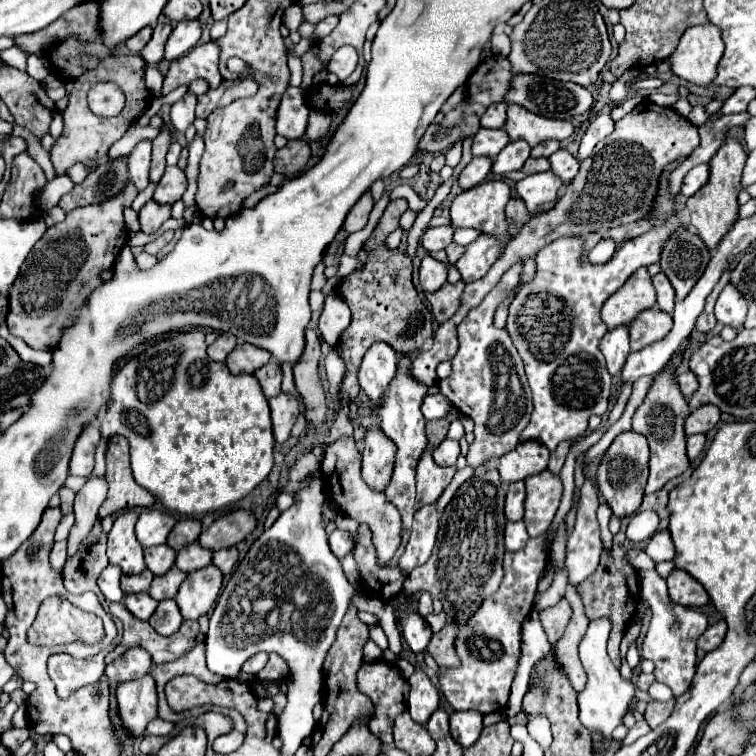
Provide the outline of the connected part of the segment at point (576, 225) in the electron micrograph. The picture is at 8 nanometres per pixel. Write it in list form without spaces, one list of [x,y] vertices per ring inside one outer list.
[[[650,100],[638,104],[630,114],[618,120],[614,126],[614,132],[606,136],[602,142],[598,142],[594,152],[588,156],[588,160],[580,164],[580,172],[572,180],[572,186],[564,190],[556,206],[546,214],[534,216],[528,222],[528,226],[524,226],[508,242],[504,254],[500,256],[500,260],[494,262],[494,266],[488,270],[484,278],[466,284],[460,300],[460,310],[448,322],[440,324],[440,328],[434,334],[434,346],[414,356],[410,366],[412,378],[418,378],[418,382],[424,382],[424,386],[436,384],[438,380],[436,366],[444,360],[452,360],[458,350],[456,326],[466,318],[468,310],[472,310],[484,300],[484,296],[500,282],[502,274],[514,262],[522,258],[534,258],[536,250],[558,240],[560,236],[568,236],[568,234],[586,236],[590,232],[606,232],[610,228],[628,224],[632,220],[648,218],[652,200],[658,188],[658,176],[664,170],[664,166],[674,162],[676,158],[686,158],[698,144],[700,144],[700,134],[690,120],[686,120],[684,116],[678,116],[674,108],[662,108]]]

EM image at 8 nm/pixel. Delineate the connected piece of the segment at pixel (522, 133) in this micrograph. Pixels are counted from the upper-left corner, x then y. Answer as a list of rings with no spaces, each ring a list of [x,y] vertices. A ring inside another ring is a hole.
[[[518,104],[508,106],[508,118],[506,118],[504,130],[508,132],[510,140],[526,140],[530,146],[536,146],[538,142],[544,142],[550,138],[556,138],[562,142],[574,134],[574,128],[568,120],[536,116]]]

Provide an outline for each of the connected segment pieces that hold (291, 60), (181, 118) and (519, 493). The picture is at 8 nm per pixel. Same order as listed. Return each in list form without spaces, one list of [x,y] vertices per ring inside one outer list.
[[[288,57],[288,67],[290,68],[289,86],[300,87],[302,82],[303,67],[300,58]]]
[[[186,94],[176,104],[172,104],[170,126],[174,132],[184,134],[188,130],[188,126],[194,124],[194,120],[196,120],[194,106],[196,106],[196,96],[190,96],[190,94]]]
[[[524,482],[510,484],[508,494],[506,494],[504,512],[506,512],[506,518],[512,522],[522,520],[522,516],[524,516]]]

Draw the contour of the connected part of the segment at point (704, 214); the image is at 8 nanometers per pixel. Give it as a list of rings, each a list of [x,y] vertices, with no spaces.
[[[728,136],[724,140],[724,146],[720,146],[720,150],[708,162],[708,166],[710,166],[708,182],[686,202],[686,208],[690,210],[690,224],[698,230],[700,238],[704,240],[704,244],[710,250],[716,248],[716,244],[720,242],[724,232],[734,224],[734,220],[738,216],[738,192],[740,192],[740,176],[742,176],[744,162],[746,162],[744,146],[740,144],[738,138]]]

